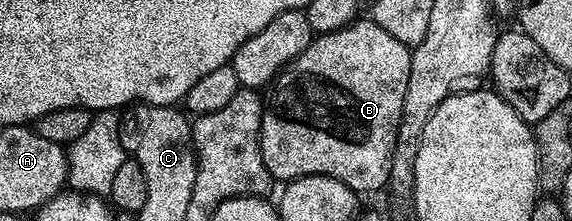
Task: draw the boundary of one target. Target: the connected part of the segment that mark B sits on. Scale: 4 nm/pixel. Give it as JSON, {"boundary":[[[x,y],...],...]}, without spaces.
{"boundary":[[[373,18],[355,19],[353,24],[344,26],[335,32],[324,32],[315,35],[301,54],[283,71],[279,72],[269,89],[270,97],[267,95],[262,109],[262,157],[264,166],[269,170],[275,181],[289,182],[299,180],[301,176],[327,176],[336,178],[336,182],[344,182],[353,192],[365,194],[365,192],[378,192],[387,187],[390,182],[390,171],[392,170],[392,150],[396,150],[398,141],[398,127],[400,126],[400,114],[404,110],[404,93],[408,91],[408,74],[410,73],[411,49],[404,42],[392,38],[384,26],[380,26]]]}

